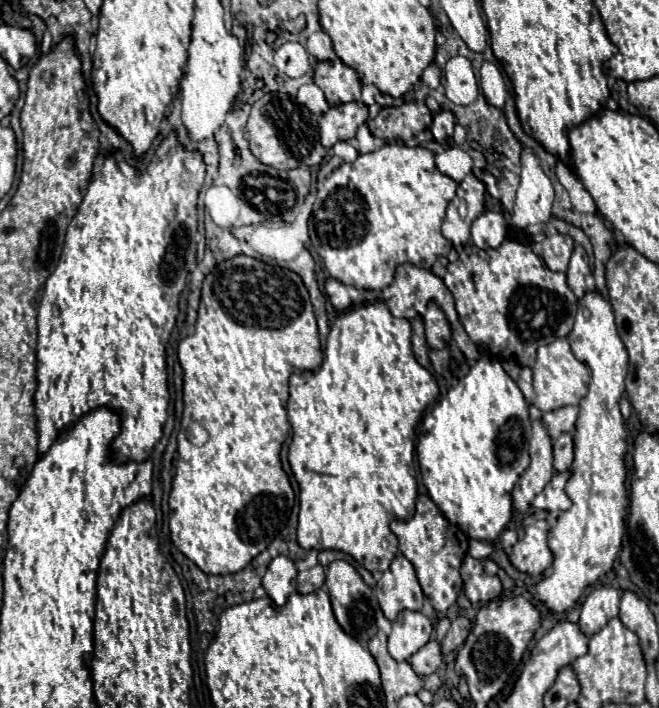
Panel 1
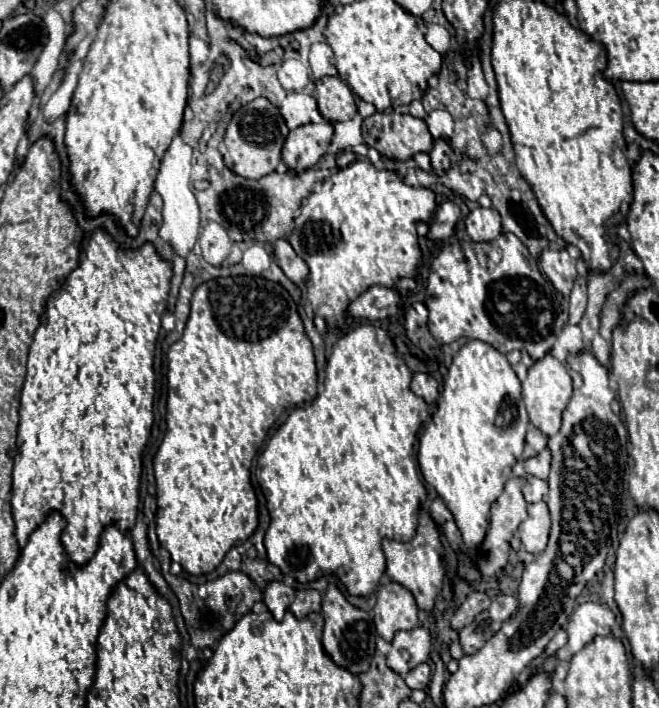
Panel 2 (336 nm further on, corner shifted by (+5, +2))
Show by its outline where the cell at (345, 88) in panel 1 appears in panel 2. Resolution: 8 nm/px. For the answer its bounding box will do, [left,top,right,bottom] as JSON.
[316,78,356,122]

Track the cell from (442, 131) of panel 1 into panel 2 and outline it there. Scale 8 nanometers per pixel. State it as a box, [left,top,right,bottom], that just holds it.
[430,140,454,172]

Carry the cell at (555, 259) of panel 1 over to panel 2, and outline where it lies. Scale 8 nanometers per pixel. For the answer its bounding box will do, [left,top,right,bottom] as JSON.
[538,248,578,300]

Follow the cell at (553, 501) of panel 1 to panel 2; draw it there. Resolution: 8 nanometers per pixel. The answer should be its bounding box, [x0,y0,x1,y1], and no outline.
[522,476,548,502]

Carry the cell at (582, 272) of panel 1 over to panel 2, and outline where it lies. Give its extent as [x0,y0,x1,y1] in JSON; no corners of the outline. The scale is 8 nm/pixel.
[568,276,586,324]

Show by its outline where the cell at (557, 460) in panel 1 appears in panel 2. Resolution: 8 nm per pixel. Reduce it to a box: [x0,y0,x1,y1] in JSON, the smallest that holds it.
[524,448,552,480]

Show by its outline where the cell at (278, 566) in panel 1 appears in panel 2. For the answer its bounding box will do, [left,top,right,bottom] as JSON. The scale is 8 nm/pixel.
[264,582,296,620]

